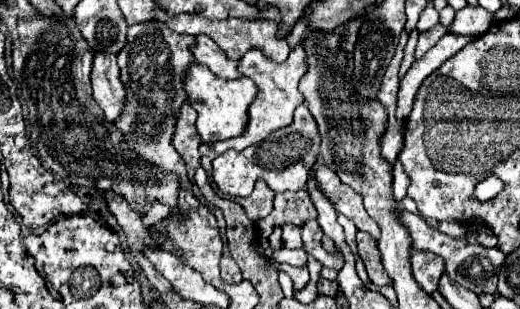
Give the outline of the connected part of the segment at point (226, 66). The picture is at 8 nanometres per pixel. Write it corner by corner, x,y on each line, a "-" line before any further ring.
205,35
197,37
197,45
193,47
193,53
195,53
195,59
199,63
207,65
219,77
225,77
225,79
229,79
229,77
233,77
233,79
243,77
239,73
239,69
237,69
239,61
229,59
225,55
225,51
217,43
213,43
209,37
205,37

